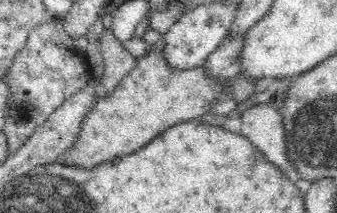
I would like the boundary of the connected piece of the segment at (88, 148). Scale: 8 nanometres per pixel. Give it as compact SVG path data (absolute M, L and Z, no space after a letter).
M152 47L152 50L138 58L137 66L119 82L113 94L103 97L102 93L97 97L96 103L82 120L77 140L59 161L62 164L79 166L79 168L95 168L97 164L131 154L137 148L149 144L149 140L159 136L165 129L182 122L201 120L201 116L209 113L210 106L217 99L230 96L229 91L223 91L226 85L223 78L222 81L219 78L210 78L204 66L191 68L191 70L171 68L165 60L164 51Z

